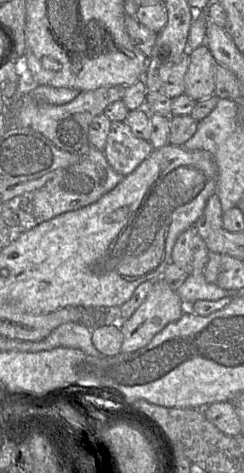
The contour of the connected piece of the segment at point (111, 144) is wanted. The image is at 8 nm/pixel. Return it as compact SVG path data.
M124 121L111 122L103 153L117 173L127 176L152 152L150 142L134 136Z

